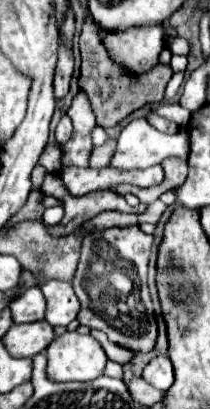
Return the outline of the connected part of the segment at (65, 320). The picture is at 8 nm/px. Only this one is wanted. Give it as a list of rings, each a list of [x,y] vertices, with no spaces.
[[[49,280],[41,286],[41,292],[47,302],[45,320],[55,326],[67,326],[79,314],[79,300],[71,288],[71,282]]]

